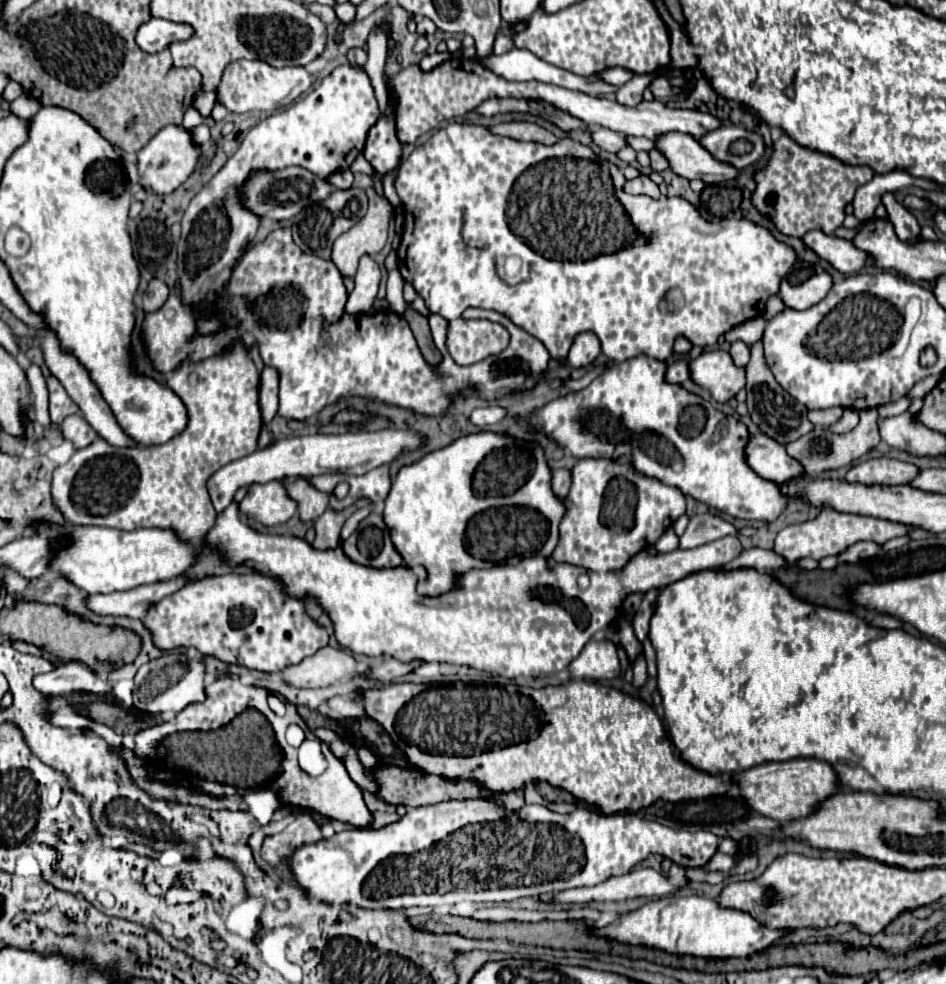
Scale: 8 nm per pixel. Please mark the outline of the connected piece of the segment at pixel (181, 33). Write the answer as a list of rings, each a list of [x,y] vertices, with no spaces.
[[[151,18],[147,24],[139,26],[135,40],[145,52],[161,52],[175,42],[189,40],[193,34],[195,30],[191,24]]]

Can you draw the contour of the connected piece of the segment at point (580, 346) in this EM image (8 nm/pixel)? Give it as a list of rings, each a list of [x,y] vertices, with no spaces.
[[[581,332],[575,336],[571,350],[567,354],[567,362],[573,368],[581,368],[591,364],[601,354],[601,342],[593,332]]]

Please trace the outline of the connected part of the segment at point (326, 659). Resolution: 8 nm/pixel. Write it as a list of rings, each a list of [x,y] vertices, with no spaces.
[[[325,646],[311,658],[305,658],[299,666],[283,670],[281,676],[297,688],[321,688],[345,676],[355,674],[355,670],[357,670],[357,660],[351,654]]]

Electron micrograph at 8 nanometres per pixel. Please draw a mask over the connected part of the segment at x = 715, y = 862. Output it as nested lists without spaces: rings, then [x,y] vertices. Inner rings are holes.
[[[717,852],[717,854],[707,862],[705,870],[711,870],[711,872],[715,872],[715,870],[723,870],[723,872],[727,872],[727,870],[731,870],[735,864],[737,864],[737,862],[735,862],[733,856],[727,856],[727,854]]]

